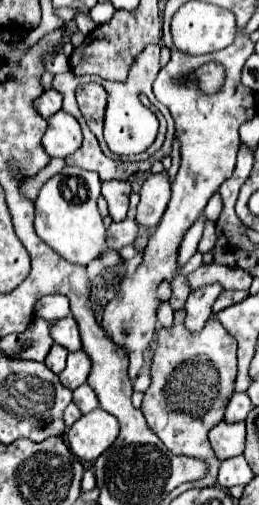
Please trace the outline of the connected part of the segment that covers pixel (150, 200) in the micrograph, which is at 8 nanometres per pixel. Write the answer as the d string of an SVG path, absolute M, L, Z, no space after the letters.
M166 172L150 174L140 188L140 204L136 208L136 222L154 228L170 202L170 180Z

